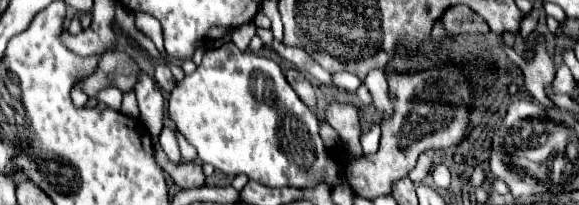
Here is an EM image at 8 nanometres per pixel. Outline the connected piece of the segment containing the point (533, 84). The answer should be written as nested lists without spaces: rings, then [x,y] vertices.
[[[540,38],[540,44],[536,46],[536,64],[526,64],[524,68],[524,86],[526,90],[538,100],[540,104],[547,108],[553,108],[555,104],[546,97],[546,86],[554,80],[554,66],[544,50],[544,40]]]

